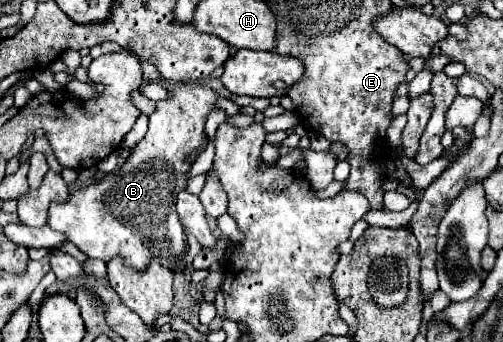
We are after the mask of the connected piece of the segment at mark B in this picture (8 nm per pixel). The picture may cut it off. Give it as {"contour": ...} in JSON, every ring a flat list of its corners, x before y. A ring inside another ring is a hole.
{"contour":[[169,84,167,92,169,96,165,100,159,100,155,112,149,116,149,130,145,138,135,146,131,156,119,168,119,174,105,176,99,184,89,184,85,188,75,190,67,198,67,202,63,204,53,202,49,206,47,224,53,230,65,234,67,240,73,242,89,258,99,258,103,262,109,262,113,256,123,256,129,266,143,270,147,268,149,258,159,256,159,260,167,268,175,270,175,262,179,262,181,256,185,254,187,242,185,242,183,226,175,212,175,200,177,200,177,192,185,190,187,186,185,174,191,168,191,164,187,162,187,154,207,144,203,128,205,128,207,114,215,106,219,94,207,88,205,84]]}

